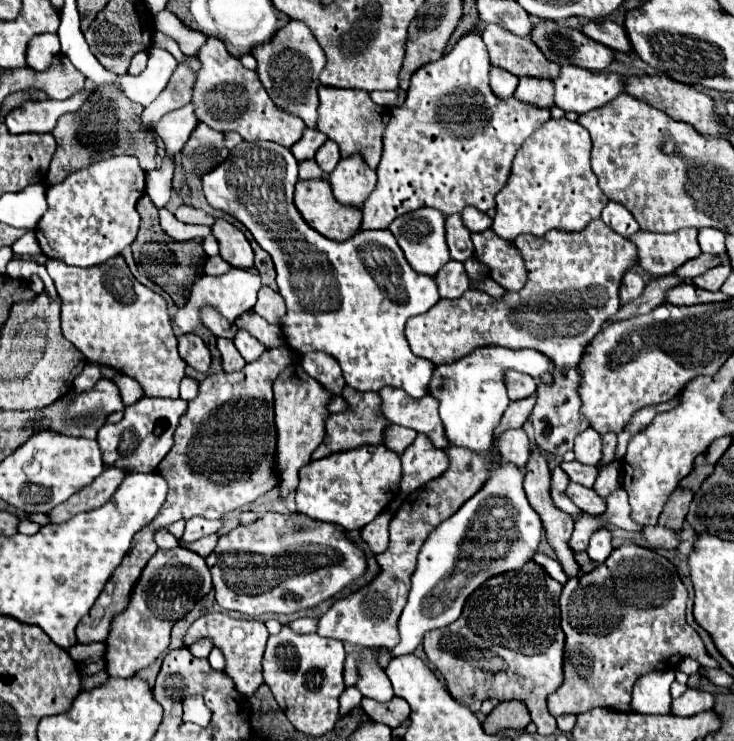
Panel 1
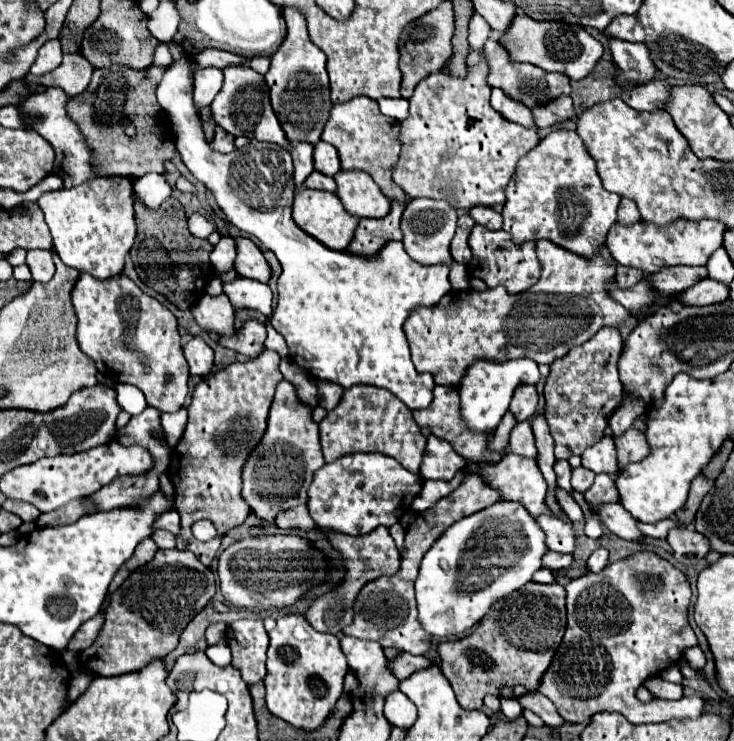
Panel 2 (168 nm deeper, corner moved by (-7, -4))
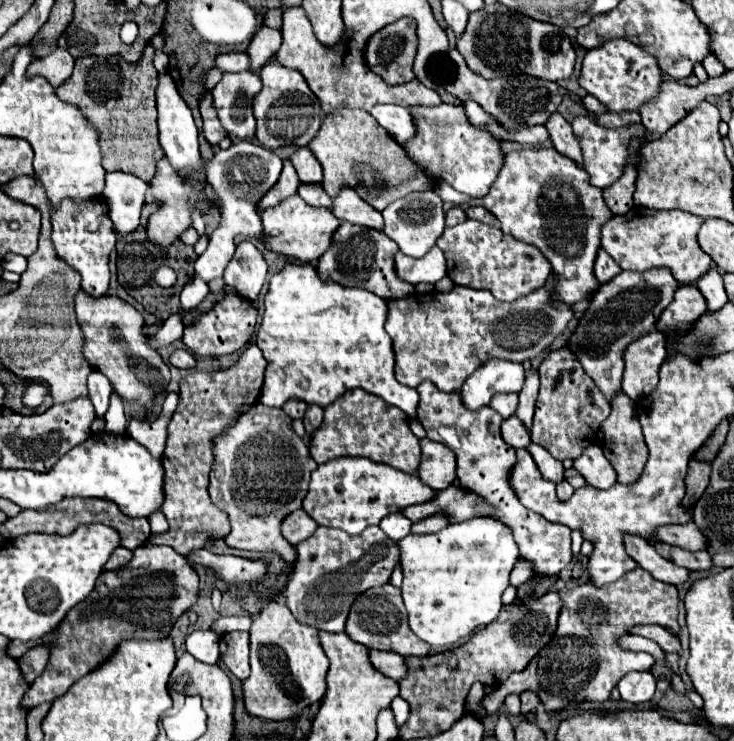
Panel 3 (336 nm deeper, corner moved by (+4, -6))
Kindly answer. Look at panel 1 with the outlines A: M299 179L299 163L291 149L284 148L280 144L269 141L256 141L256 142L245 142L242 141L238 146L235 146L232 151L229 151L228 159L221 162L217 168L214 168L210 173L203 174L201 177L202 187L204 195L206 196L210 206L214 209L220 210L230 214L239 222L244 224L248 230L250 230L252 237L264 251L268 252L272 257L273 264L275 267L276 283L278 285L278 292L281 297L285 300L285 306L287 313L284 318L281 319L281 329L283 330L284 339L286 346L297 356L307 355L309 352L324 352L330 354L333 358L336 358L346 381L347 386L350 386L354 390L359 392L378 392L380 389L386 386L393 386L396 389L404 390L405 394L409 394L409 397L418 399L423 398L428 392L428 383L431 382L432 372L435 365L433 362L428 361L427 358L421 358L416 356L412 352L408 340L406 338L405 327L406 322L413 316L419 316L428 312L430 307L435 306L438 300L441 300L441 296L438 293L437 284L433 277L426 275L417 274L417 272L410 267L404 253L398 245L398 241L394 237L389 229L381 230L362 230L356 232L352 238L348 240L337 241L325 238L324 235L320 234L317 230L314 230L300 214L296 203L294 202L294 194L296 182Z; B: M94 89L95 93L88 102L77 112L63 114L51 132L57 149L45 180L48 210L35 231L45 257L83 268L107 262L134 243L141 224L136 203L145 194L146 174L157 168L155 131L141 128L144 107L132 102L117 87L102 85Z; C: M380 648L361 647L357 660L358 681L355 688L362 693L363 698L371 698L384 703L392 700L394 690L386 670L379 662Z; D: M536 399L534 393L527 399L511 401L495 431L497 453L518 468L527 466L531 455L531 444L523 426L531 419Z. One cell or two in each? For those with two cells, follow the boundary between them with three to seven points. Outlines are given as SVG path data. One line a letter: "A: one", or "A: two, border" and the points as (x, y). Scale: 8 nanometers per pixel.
A: one
B: two, border (147, 172), (133, 155), (122, 153), (95, 161), (70, 173), (58, 183), (47, 186)
C: one
D: two, border (522, 428), (504, 430), (496, 438)

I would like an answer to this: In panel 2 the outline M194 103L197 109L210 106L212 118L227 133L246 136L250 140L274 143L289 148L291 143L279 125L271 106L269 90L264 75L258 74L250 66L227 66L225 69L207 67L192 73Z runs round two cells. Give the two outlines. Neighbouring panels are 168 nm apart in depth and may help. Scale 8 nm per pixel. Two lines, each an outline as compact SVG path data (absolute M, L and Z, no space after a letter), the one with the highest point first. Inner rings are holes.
M247 64L227 66L222 70L222 74L223 87L210 105L215 122L233 136L246 136L250 140L274 143L283 148L289 148L291 143L288 142L278 118L275 117L264 75L258 74Z
M207 67L192 73L194 103L197 109L211 105L223 87L224 76L220 68Z

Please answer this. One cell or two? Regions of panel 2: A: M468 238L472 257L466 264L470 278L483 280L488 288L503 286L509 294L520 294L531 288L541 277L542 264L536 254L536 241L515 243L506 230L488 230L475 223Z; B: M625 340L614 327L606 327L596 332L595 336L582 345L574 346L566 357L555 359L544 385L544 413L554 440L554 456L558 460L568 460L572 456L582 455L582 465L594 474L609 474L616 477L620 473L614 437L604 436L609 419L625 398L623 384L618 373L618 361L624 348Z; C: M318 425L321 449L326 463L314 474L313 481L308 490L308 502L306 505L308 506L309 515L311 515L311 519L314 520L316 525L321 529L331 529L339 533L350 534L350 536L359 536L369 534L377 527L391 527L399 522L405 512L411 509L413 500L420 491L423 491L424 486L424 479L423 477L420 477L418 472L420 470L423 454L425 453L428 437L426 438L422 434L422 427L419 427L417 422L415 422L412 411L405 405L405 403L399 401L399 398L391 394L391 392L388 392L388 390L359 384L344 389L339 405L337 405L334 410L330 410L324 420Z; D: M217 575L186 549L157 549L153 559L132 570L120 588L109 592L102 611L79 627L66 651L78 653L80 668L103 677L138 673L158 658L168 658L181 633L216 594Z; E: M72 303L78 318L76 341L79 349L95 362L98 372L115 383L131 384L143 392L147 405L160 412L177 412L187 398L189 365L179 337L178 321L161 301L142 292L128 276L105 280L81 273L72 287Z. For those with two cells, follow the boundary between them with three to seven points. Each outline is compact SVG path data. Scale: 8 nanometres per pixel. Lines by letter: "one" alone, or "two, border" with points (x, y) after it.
A: one
B: two, border (604, 436), (590, 445), (582, 454)
C: two, border (326, 463), (348, 453), (377, 452), (390, 455), (407, 469), (417, 473)
D: two, border (101, 612), (103, 622), (94, 640), (78, 653)
E: one

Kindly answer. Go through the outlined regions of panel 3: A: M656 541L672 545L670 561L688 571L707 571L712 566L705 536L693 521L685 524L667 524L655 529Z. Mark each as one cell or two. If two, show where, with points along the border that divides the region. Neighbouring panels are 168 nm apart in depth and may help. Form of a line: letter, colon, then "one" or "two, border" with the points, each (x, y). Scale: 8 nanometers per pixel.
A: two, border (672, 545), (678, 545), (691, 550), (706, 550)

